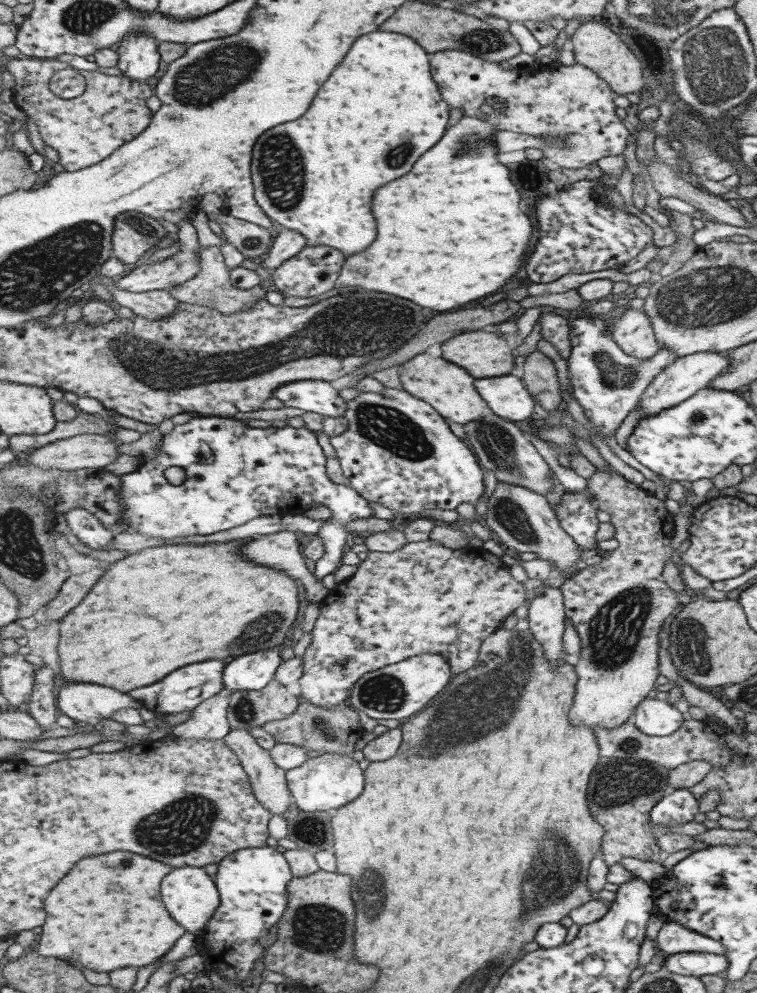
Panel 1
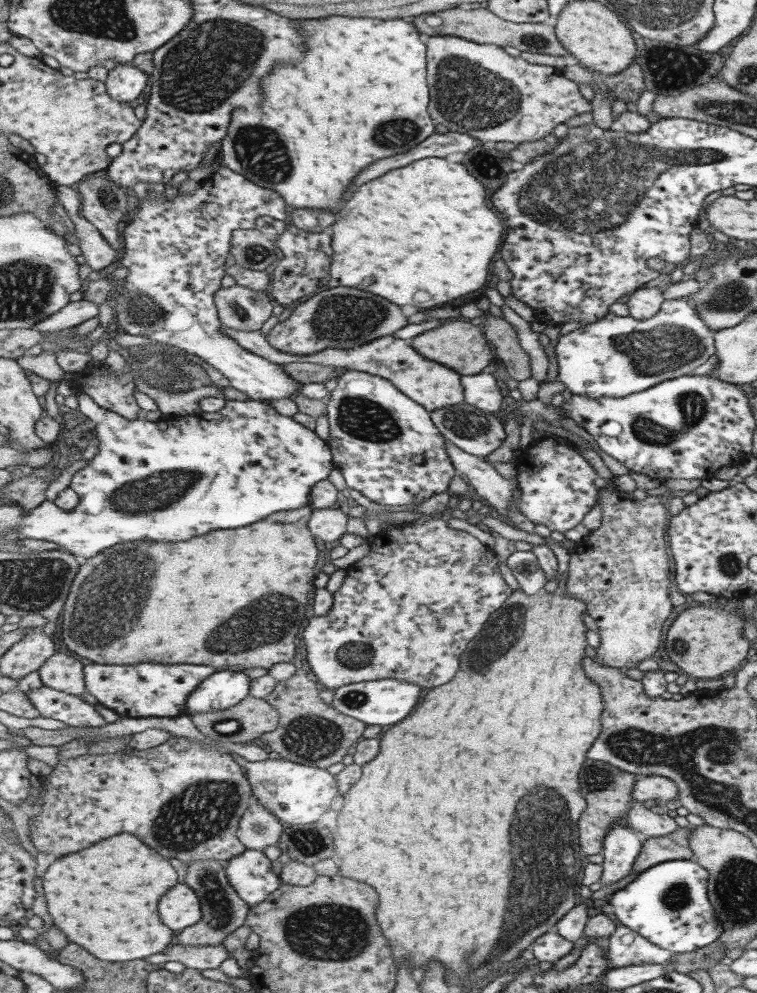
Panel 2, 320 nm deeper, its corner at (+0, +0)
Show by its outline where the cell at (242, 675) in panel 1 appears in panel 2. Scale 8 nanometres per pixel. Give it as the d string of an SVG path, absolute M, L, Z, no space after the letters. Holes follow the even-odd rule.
M217 671L206 678L186 702L184 714L191 717L205 712L217 712L234 707L251 694L253 679L242 671Z

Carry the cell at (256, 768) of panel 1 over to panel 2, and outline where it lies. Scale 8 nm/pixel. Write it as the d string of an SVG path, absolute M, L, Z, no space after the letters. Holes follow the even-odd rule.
M252 797L250 807L242 816L238 837L249 850L265 851L278 844L284 827L285 824L277 816Z

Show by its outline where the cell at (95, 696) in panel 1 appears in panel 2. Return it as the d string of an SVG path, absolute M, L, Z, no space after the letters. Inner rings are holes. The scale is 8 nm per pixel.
M72 654L50 656L38 670L43 684L72 695L87 693L84 664Z

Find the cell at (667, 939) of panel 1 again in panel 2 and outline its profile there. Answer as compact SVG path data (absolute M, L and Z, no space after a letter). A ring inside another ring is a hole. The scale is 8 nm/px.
M617 925L608 938L607 948L611 969L629 965L662 964L672 958L672 953L665 948L647 942L632 929L620 925Z

